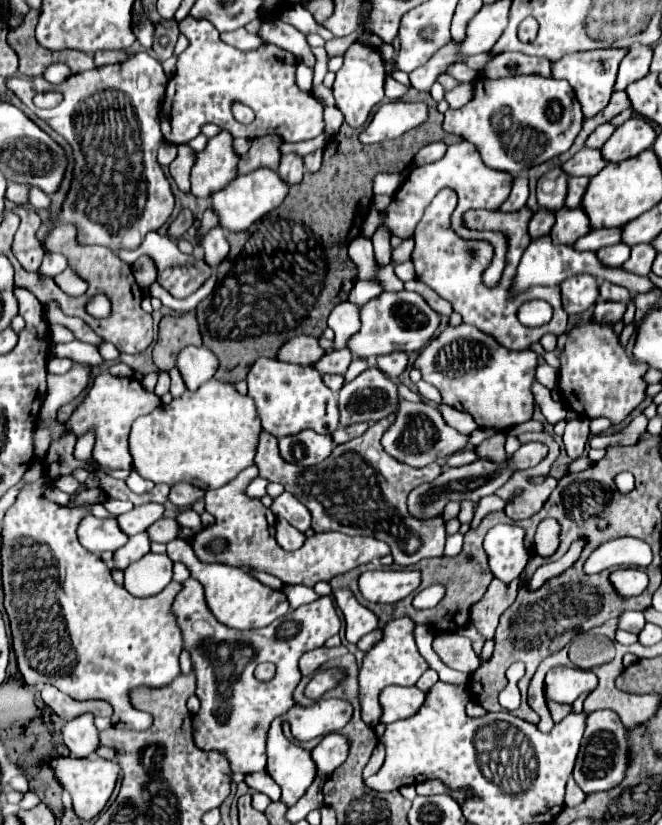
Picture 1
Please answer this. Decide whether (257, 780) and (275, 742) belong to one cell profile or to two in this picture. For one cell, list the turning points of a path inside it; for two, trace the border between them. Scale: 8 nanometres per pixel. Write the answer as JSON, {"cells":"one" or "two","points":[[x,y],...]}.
{"cells":"two","points":[[266,769],[268,771],[268,774],[270,774],[270,776],[274,779],[274,782],[278,784],[279,789],[281,789],[281,796],[279,801]]}

